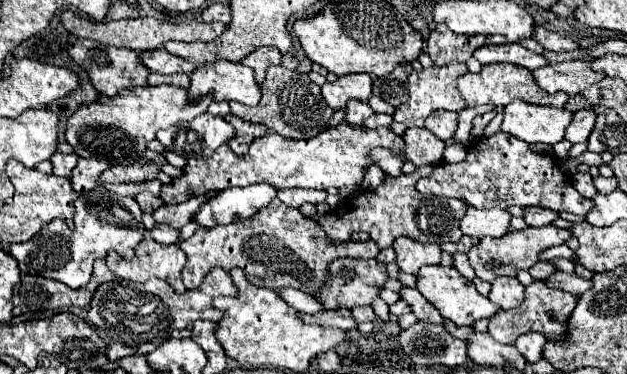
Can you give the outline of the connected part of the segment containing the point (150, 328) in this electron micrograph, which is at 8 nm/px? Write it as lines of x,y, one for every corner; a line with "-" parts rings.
214,268
202,282
200,288
188,290
186,294
178,294
164,280
150,278
144,284
136,284
130,280
104,282
96,292
88,308
88,322
94,324
96,332
104,336
104,340
120,340
134,348
140,354
154,352
164,340
170,338
172,330
192,328
196,320
212,320
218,322
222,318
222,310
214,308
212,302
218,296
236,296
238,288
234,288
230,274
222,268

